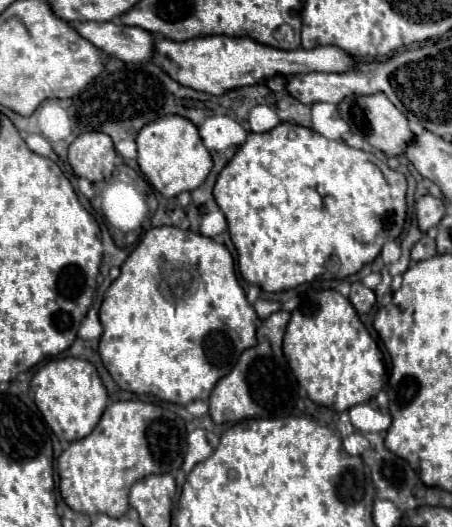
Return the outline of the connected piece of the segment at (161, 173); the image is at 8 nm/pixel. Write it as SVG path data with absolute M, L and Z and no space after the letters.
M165 115L157 121L147 123L137 135L137 147L137 163L141 173L163 197L177 197L183 191L197 189L213 167L211 155L203 145L197 127L181 115Z

